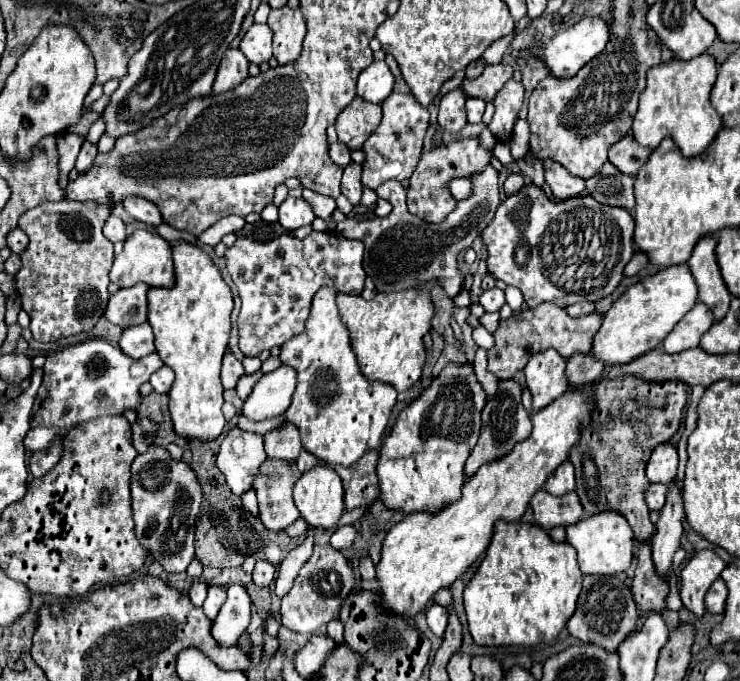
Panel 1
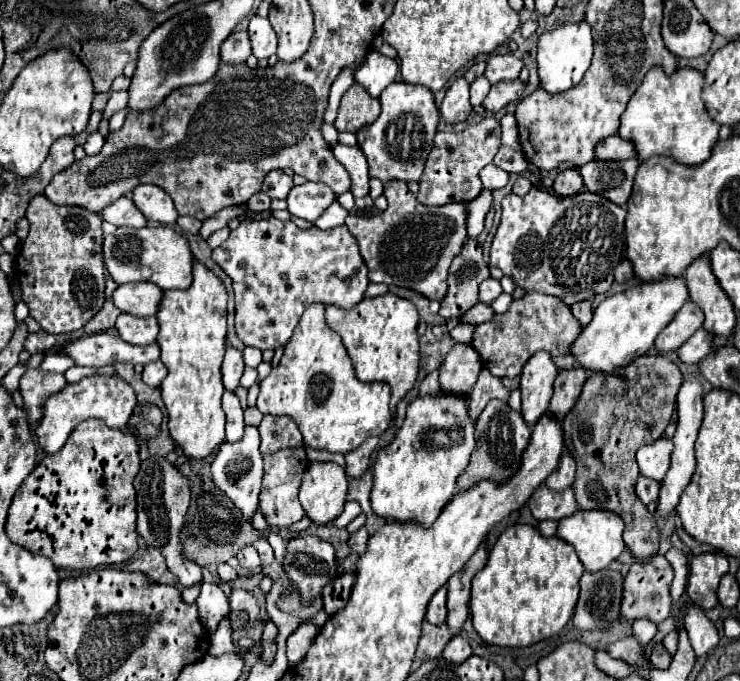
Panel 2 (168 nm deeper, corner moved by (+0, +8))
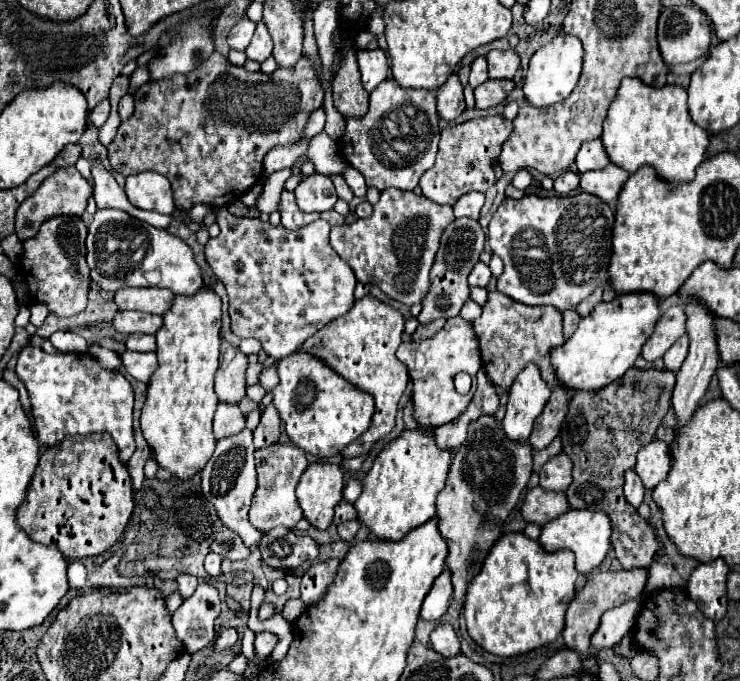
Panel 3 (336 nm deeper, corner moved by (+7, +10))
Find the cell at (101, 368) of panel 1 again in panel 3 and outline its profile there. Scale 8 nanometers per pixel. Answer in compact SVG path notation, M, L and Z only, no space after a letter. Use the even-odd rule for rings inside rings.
M130 335L126 339L126 349L130 351L156 351L154 335Z

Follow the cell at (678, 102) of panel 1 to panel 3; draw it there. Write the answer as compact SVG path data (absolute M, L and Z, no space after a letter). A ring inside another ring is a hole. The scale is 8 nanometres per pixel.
M624 79L612 99L600 137L608 159L628 173L648 165L656 171L658 179L672 187L692 181L696 167L704 161L708 131L692 125L686 99L686 89L680 85L650 87L636 79Z

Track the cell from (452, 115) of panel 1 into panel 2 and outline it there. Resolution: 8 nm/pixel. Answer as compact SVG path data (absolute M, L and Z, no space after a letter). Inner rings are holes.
M459 77L445 93L445 99L439 107L441 111L441 117L449 123L449 125L457 125L457 123L463 123L469 113L471 113L471 103L469 103L469 83Z

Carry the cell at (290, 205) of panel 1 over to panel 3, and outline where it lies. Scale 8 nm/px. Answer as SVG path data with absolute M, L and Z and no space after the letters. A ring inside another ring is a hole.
M314 173L296 187L296 203L304 211L330 211L338 201L330 177Z

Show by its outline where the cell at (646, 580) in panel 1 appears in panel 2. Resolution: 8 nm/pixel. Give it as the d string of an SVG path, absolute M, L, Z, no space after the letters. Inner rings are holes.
M653 555L647 563L635 561L625 575L623 581L623 607L621 607L621 617L623 619L649 619L653 623L661 623L671 615L671 581L673 581L673 569L669 561L663 555Z

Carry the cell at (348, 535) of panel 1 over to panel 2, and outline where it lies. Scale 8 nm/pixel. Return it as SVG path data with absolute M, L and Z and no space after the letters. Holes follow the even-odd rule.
M347 501L345 503L345 509L343 509L343 513L337 517L337 519L333 519L331 521L331 525L335 527L335 529L345 529L357 515L361 513L361 507L359 507L359 503L357 501Z

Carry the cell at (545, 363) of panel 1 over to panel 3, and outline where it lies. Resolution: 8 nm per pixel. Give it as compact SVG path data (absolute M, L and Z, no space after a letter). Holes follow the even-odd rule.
M526 365L508 393L506 415L502 419L506 437L512 441L526 441L548 399L550 387L540 377L540 369L536 369L536 365Z

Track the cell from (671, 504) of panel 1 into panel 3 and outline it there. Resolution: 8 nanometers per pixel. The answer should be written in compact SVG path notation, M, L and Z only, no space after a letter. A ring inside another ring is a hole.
M684 305L684 311L688 315L688 337L690 337L690 353L682 365L682 369L676 373L676 389L674 389L674 397L672 397L672 407L674 413L678 417L678 425L676 431L686 425L692 417L692 413L696 411L696 405L700 403L700 399L704 397L708 383L712 379L712 375L718 369L718 345L714 339L714 321L708 321L708 313L704 313L704 309L700 309L700 305Z

